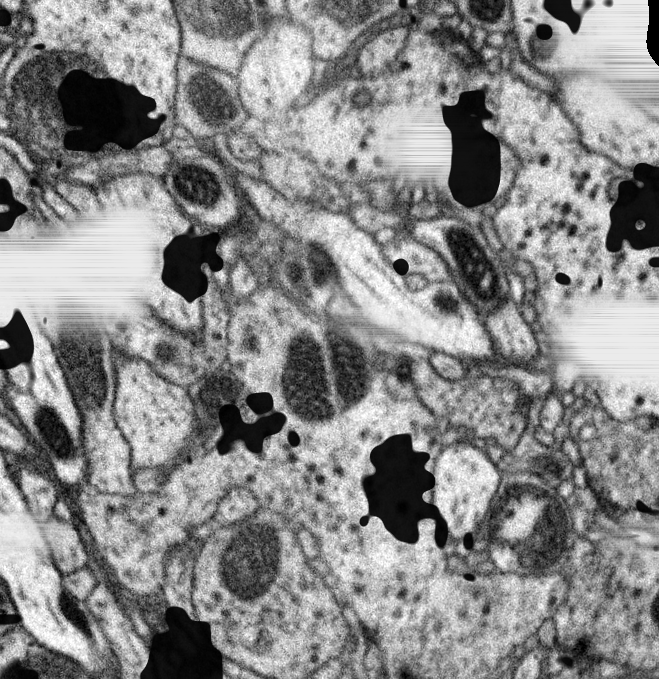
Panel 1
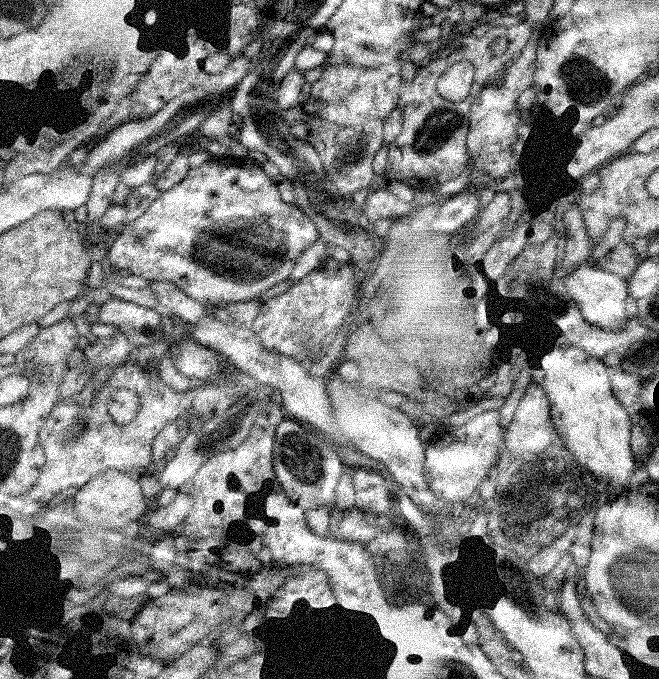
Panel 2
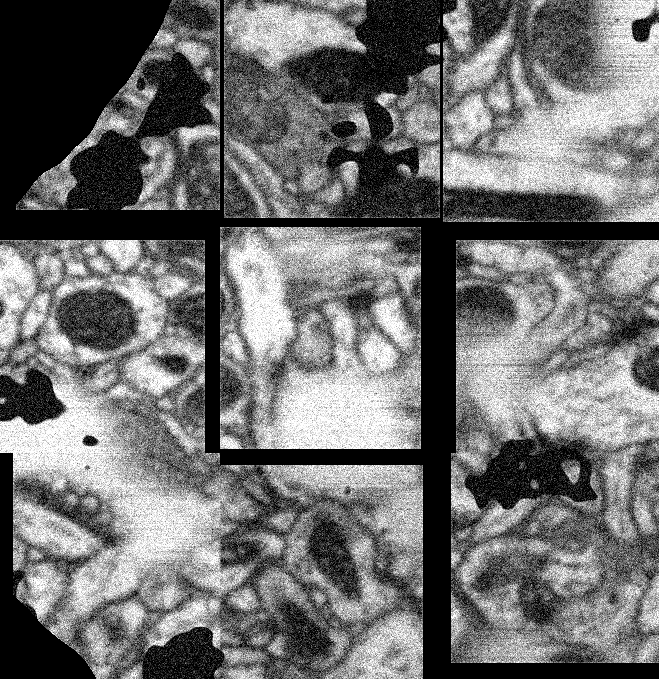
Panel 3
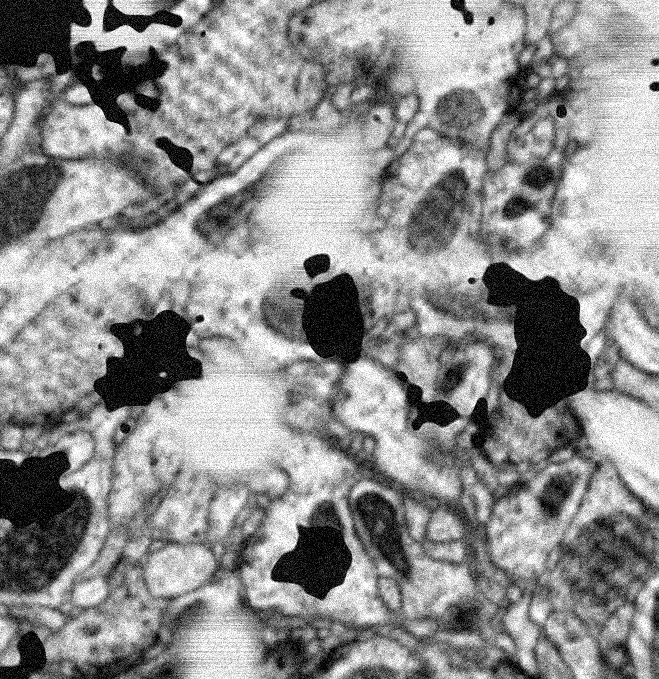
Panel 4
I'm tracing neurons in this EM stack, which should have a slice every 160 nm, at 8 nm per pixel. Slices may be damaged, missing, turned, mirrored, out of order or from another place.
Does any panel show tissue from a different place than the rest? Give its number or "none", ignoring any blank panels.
1

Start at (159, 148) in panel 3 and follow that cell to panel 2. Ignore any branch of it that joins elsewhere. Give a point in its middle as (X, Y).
(621, 192)

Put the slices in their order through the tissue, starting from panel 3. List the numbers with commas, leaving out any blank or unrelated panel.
3, 4, 2

